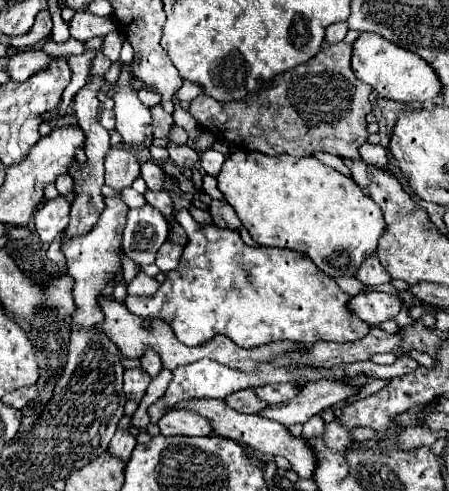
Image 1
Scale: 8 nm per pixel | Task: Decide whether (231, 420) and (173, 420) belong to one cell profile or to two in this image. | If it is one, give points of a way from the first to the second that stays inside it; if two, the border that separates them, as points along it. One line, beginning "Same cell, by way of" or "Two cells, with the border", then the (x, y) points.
Two cells, with the border (176, 408), (191, 409), (192, 411), (195, 411), (196, 413), (199, 413), (200, 415), (203, 415), (204, 417), (210, 419), (215, 434)

